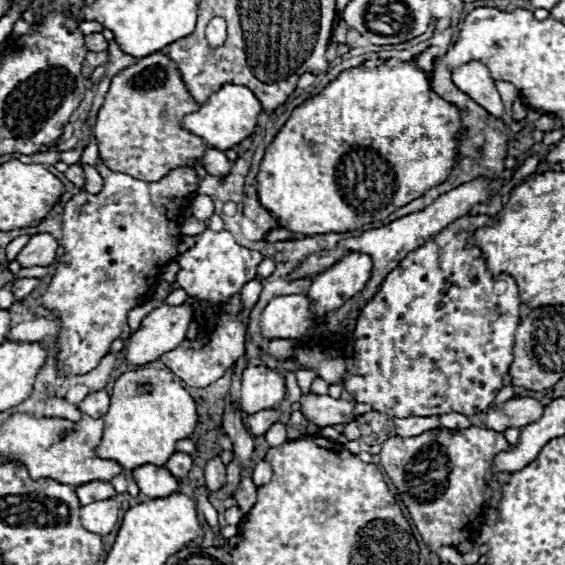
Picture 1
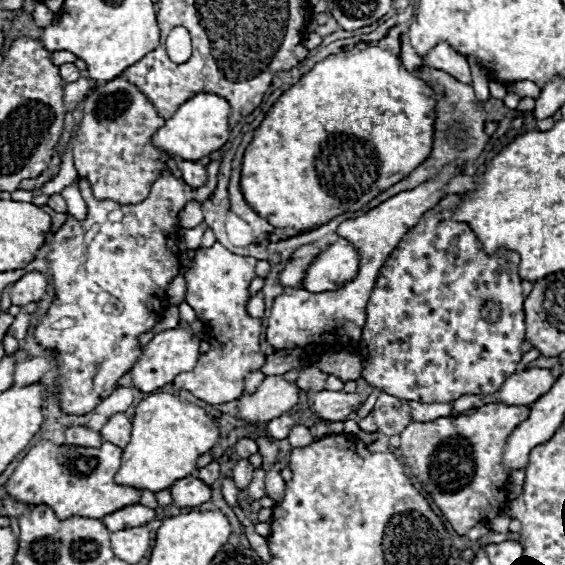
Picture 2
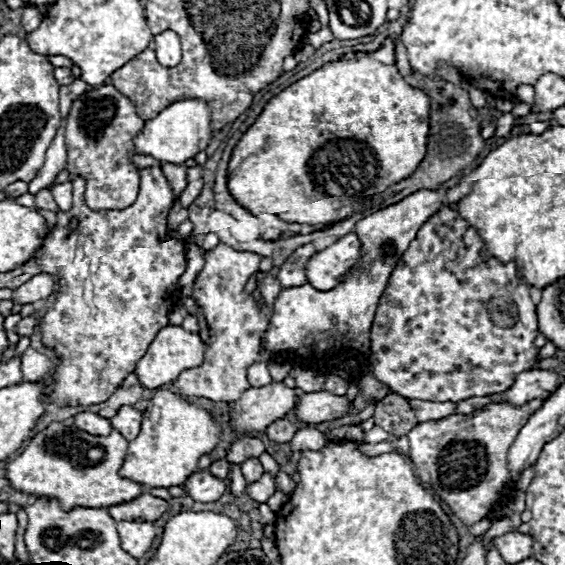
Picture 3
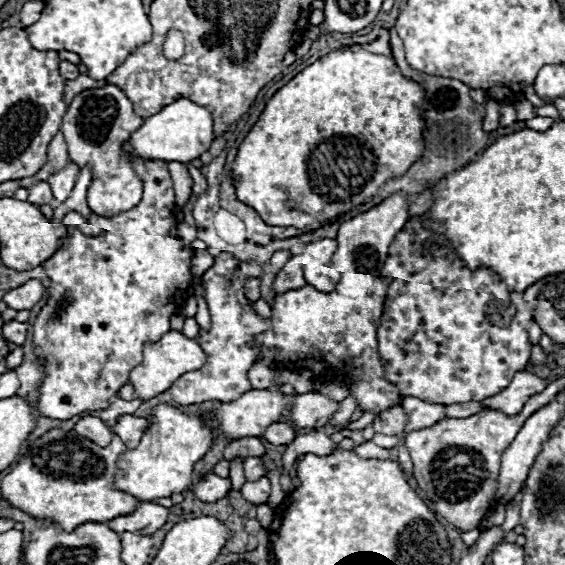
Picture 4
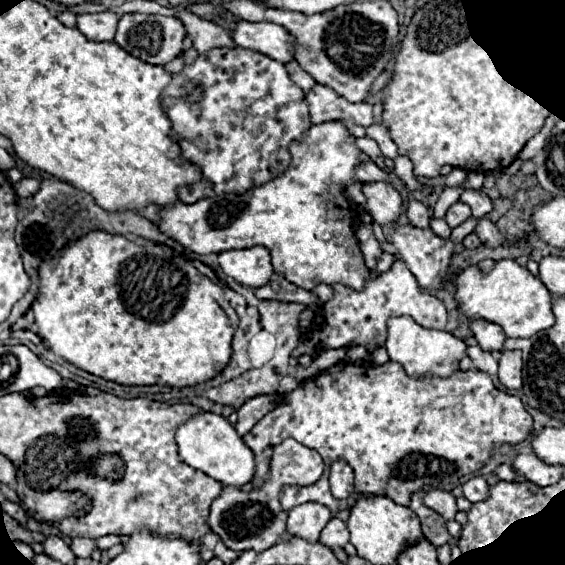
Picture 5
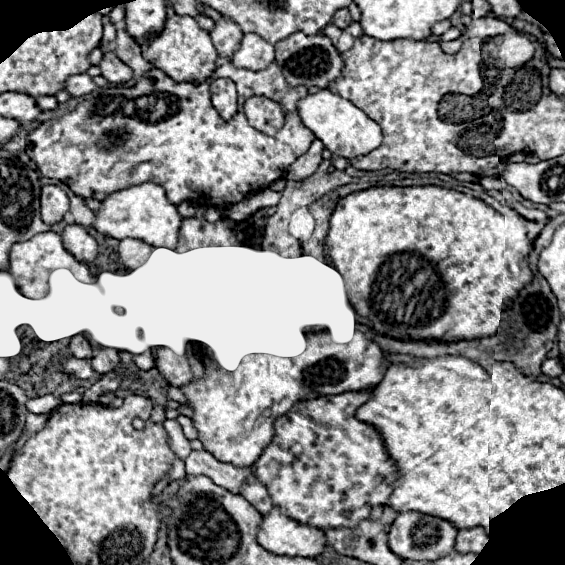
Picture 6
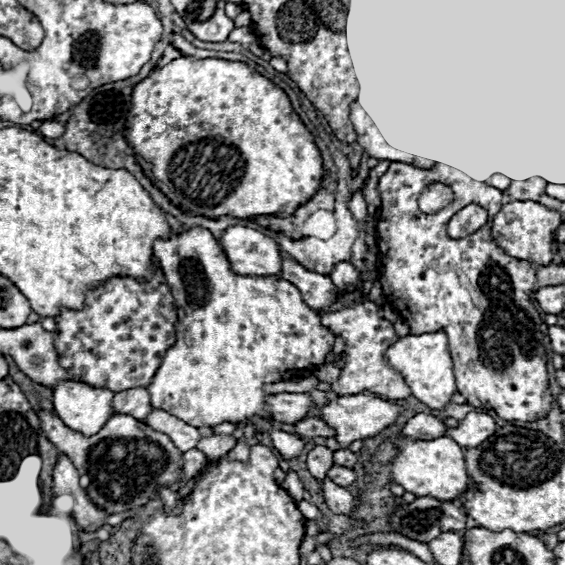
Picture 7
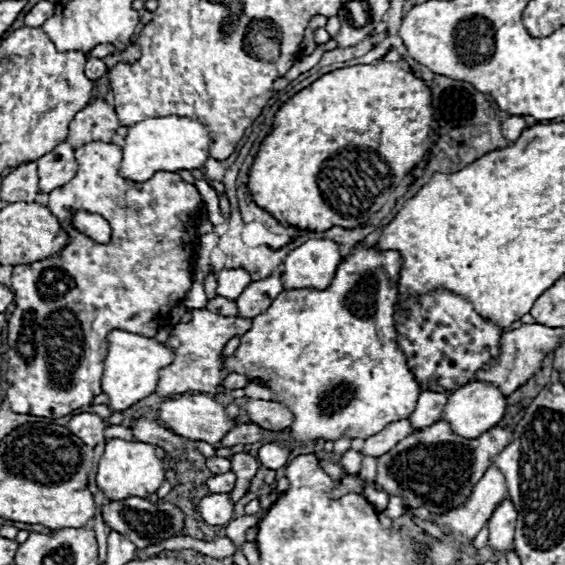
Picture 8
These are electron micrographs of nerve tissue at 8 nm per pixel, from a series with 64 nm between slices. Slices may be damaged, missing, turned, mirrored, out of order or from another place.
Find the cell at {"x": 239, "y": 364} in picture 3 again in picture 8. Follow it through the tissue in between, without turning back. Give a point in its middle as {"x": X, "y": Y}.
{"x": 200, "y": 344}

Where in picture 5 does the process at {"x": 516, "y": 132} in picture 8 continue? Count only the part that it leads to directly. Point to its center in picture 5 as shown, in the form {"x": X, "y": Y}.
{"x": 28, "y": 186}

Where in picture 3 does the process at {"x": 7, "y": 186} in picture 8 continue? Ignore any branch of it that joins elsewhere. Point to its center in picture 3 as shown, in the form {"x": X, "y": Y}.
{"x": 45, "y": 200}

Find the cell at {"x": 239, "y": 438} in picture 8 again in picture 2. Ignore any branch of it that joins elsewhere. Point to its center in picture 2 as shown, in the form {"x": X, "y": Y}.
{"x": 279, "y": 428}

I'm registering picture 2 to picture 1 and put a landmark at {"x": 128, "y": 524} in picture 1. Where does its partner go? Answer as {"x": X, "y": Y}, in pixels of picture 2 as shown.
{"x": 162, "y": 542}

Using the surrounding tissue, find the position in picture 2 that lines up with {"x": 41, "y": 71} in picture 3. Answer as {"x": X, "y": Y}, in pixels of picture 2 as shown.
{"x": 50, "y": 67}

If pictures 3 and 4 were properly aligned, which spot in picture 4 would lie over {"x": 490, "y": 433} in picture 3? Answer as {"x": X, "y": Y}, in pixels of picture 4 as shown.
{"x": 486, "y": 439}

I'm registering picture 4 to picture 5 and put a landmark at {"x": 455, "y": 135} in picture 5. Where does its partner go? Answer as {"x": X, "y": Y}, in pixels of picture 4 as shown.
{"x": 321, "y": 508}

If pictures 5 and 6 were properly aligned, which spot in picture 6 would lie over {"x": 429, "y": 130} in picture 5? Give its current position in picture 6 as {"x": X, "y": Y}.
{"x": 137, "y": 442}

